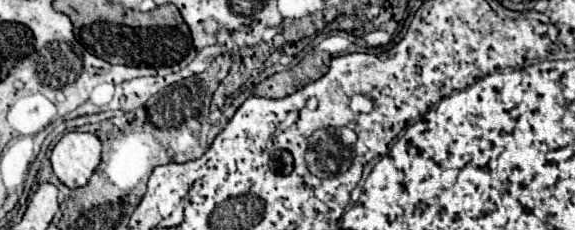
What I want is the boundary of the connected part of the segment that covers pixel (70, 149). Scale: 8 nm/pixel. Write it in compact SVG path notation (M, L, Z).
M70 131L56 143L50 161L66 187L82 187L100 163L100 139L94 133Z

